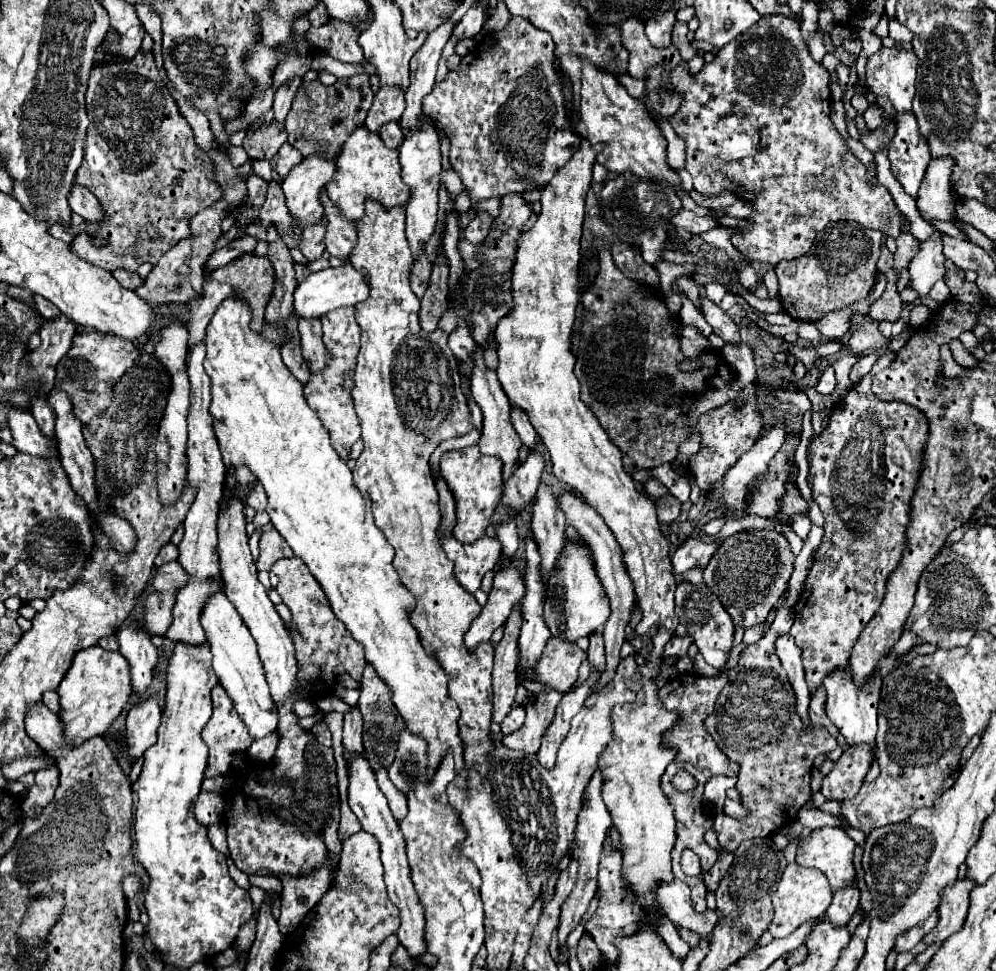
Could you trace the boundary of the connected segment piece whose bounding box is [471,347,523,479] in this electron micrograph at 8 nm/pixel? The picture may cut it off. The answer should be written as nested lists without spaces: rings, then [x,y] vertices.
[[[477,347],[473,351],[473,369],[471,369],[471,393],[475,403],[481,407],[483,413],[483,429],[481,429],[481,439],[479,439],[479,449],[483,455],[495,455],[503,461],[503,479],[509,479],[513,471],[517,469],[517,451],[523,445],[517,431],[511,425],[509,413],[511,405],[509,399],[505,399],[505,391],[497,379],[495,369],[489,369],[483,359],[483,349]]]

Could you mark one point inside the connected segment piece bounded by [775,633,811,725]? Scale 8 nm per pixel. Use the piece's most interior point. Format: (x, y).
(790, 655)

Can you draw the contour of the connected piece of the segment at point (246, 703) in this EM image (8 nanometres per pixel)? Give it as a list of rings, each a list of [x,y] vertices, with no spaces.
[[[223,593],[213,595],[211,601],[205,605],[201,613],[201,625],[205,629],[213,653],[213,671],[217,673],[219,683],[225,687],[229,697],[233,699],[235,709],[239,711],[249,733],[253,735],[253,739],[261,739],[273,733],[277,729],[279,715],[277,715],[277,705],[269,695],[269,685],[265,683],[261,661],[257,659],[257,645],[253,643],[253,637],[249,635],[245,623],[241,623],[237,609],[229,603],[229,599],[225,599]]]

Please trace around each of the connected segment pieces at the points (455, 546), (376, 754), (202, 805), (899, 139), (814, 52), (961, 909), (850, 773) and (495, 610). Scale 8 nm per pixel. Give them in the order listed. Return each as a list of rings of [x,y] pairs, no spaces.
[[[451,533],[441,539],[447,559],[455,563],[455,579],[469,591],[475,593],[481,587],[481,579],[501,559],[499,539],[481,537],[477,543],[459,543]]]
[[[365,667],[363,673],[363,681],[361,681],[361,697],[359,697],[359,711],[363,717],[363,755],[369,761],[371,771],[375,773],[377,769],[385,767],[389,769],[389,765],[395,759],[395,751],[399,745],[399,735],[405,729],[405,723],[401,719],[401,715],[397,715],[397,709],[391,705],[391,695],[385,687],[385,683],[381,683],[381,679],[377,679],[377,673],[373,671],[373,667]]]
[[[199,793],[195,805],[193,805],[193,815],[197,823],[209,827],[213,823],[221,821],[223,815],[223,797],[219,793]]]
[[[911,111],[895,115],[895,135],[889,145],[889,159],[895,179],[903,185],[905,193],[915,197],[925,167],[931,161],[931,153]]]
[[[819,31],[807,41],[807,45],[809,45],[809,49],[811,49],[811,57],[813,57],[815,61],[821,61],[823,55],[825,55],[825,47],[823,47],[823,39],[821,39],[821,33],[819,33]]]
[[[963,877],[941,891],[941,905],[939,905],[941,917],[939,917],[937,927],[929,935],[925,935],[927,945],[945,941],[949,935],[953,935],[957,929],[961,929],[961,925],[965,923],[965,917],[967,917],[967,909],[969,909],[969,891],[975,885],[977,883],[973,879]]]
[[[867,743],[851,745],[835,761],[833,769],[823,777],[821,793],[825,799],[851,799],[857,795],[869,767],[873,763],[873,749]]]
[[[513,565],[497,571],[487,605],[465,633],[465,645],[473,649],[477,643],[489,641],[493,631],[505,625],[511,609],[519,605],[523,597],[525,597],[525,583],[521,571]]]

